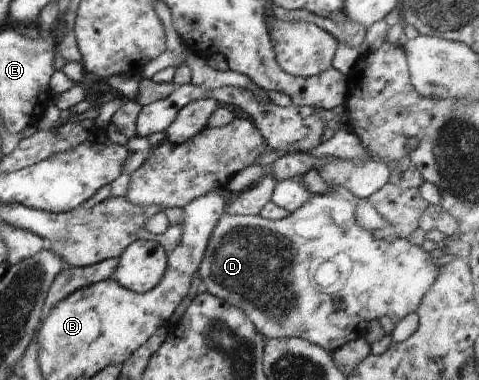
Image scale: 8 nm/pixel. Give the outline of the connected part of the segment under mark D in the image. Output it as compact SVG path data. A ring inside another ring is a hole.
M331 186L325 187L323 193L315 192L311 193L309 199L303 206L298 207L294 212L280 220L266 220L261 216L230 216L229 214L223 214L219 218L217 225L214 227L212 234L210 235L207 247L205 248L202 262L200 263L198 271L201 274L201 279L206 285L206 291L211 295L226 301L229 305L239 308L245 312L248 320L253 323L258 334L261 334L265 339L277 338L301 338L307 340L309 343L322 347L325 351L333 354L345 343L353 341L358 337L364 337L367 333L367 325L373 321L373 319L379 319L383 315L387 315L393 321L402 320L406 315L415 313L421 300L425 297L425 294L430 290L430 287L435 283L436 277L441 265L435 264L435 258L431 257L429 252L426 252L416 244L411 243L407 238L398 237L395 241L387 242L383 238L375 239L372 233L361 227L355 219L355 208L357 202L360 199L345 186ZM325 261L333 261L335 265L341 261L341 273L339 273L339 281L335 287L329 287L329 289L323 289L323 287L317 287L313 283L313 273L317 271L317 267Z

